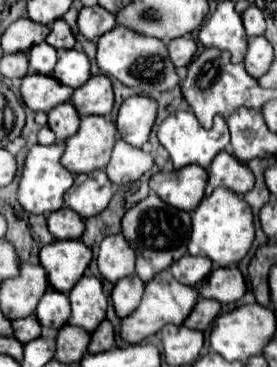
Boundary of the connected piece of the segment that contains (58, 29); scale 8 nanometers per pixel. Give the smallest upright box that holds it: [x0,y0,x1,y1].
[47,20,75,50]

